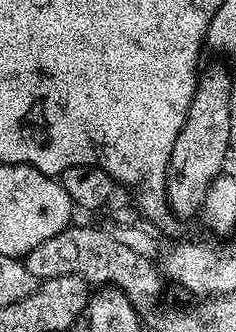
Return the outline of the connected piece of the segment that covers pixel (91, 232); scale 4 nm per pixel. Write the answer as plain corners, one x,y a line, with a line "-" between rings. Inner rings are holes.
101,226
64,228
55,234
55,238
47,238
47,242
35,246
23,259
27,270
31,270
39,282
56,276
81,276
90,286
114,285
121,288
140,314
151,311
161,296
163,276
158,265
111,238

